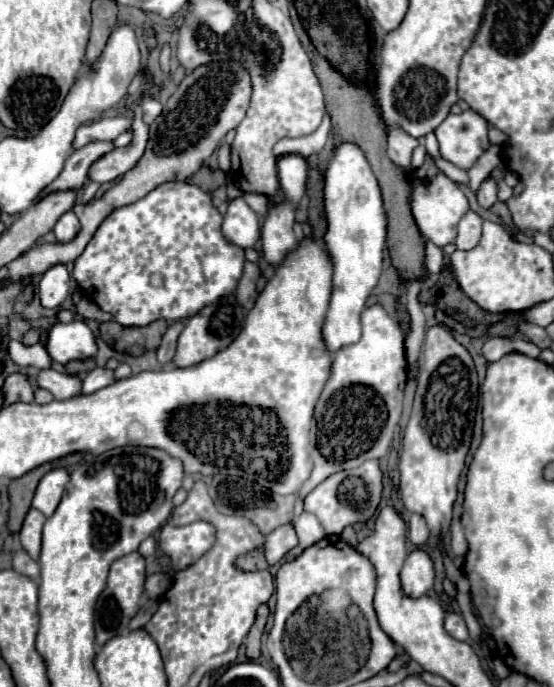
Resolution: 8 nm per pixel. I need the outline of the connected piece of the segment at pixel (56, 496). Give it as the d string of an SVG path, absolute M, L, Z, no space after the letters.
M55 468L55 470L47 472L47 476L43 476L37 486L33 506L39 512L43 512L45 516L51 516L55 512L55 508L59 506L59 500L65 492L67 482L69 482L69 472L65 468Z

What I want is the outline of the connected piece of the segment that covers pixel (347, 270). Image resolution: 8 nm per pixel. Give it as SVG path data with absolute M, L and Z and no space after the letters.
M355 144L337 146L329 160L325 172L325 212L329 222L325 246L333 262L333 292L321 334L327 350L335 354L339 348L355 344L361 336L359 316L379 280L387 236L387 218L379 184L361 148Z

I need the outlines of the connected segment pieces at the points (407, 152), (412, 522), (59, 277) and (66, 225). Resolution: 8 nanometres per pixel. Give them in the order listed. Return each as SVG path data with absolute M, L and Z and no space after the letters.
M401 128L389 130L389 140L387 140L387 156L391 158L393 164L397 164L403 170L411 170L411 152L419 144L417 138L411 138L405 134Z
M411 514L409 516L409 540L415 544L415 546L421 546L427 542L429 538L429 530L427 530L427 524L423 520L423 516L419 514Z
M63 264L49 268L39 282L39 296L45 308L57 308L69 296L71 276Z
M71 210L65 212L65 214L57 220L53 232L55 232L55 236L57 236L57 242L69 242L69 240L73 240L75 234L79 232L79 220L77 220L77 216L75 216Z

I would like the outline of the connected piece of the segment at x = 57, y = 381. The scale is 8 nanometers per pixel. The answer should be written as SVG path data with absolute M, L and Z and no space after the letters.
M41 370L37 376L39 388L49 390L55 400L67 400L79 394L81 388L81 376L69 376L69 374L59 374L55 370Z

